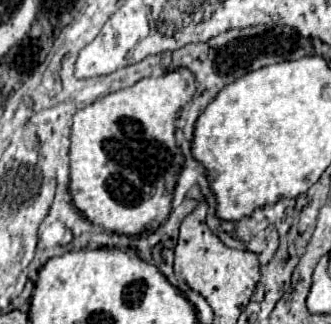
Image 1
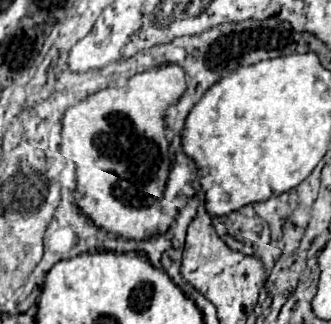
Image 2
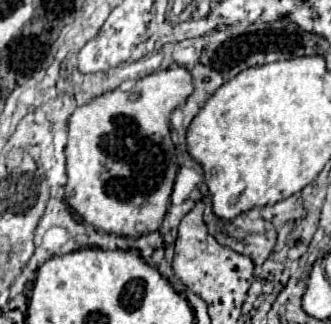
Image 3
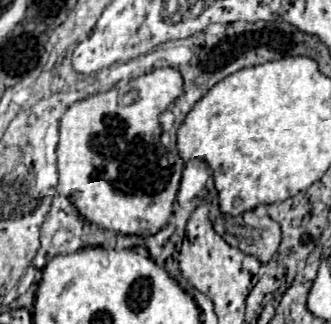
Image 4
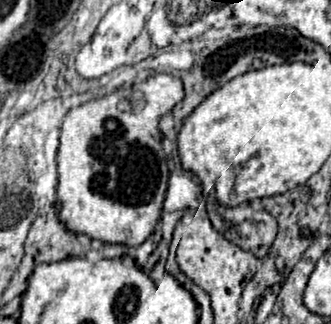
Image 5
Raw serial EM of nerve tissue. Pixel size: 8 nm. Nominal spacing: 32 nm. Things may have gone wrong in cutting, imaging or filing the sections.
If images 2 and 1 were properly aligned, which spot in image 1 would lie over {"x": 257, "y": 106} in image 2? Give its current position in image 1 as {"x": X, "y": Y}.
{"x": 265, "y": 110}

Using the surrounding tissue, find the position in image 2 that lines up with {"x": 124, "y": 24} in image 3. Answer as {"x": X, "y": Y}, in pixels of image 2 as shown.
{"x": 116, "y": 20}

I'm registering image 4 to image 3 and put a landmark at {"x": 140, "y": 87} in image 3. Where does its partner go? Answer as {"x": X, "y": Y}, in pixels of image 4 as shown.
{"x": 133, "y": 89}

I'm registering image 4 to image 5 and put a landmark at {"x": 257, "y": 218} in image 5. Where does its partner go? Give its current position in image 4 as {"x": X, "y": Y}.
{"x": 258, "y": 223}

